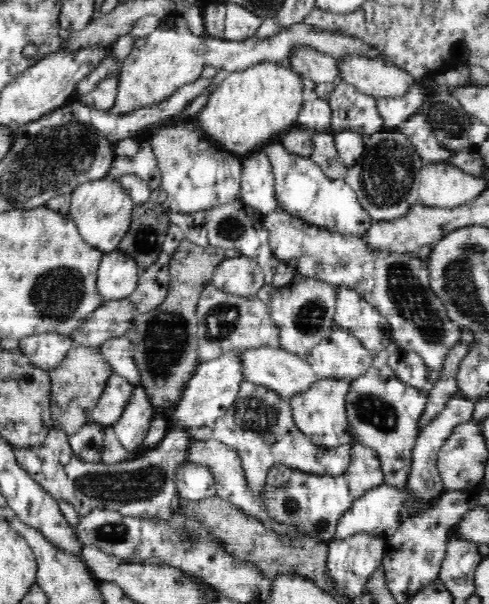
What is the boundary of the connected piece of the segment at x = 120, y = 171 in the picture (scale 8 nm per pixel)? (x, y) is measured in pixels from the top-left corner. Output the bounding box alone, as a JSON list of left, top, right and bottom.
[107,138,162,190]

